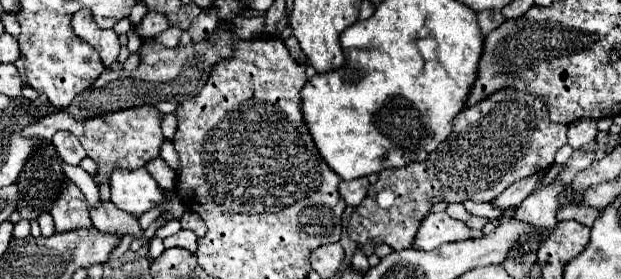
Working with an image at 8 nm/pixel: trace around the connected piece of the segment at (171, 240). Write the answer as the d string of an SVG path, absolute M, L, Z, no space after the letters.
M179 230L177 234L165 238L163 244L165 244L165 248L179 246L179 248L185 248L189 252L195 252L197 250L197 234L191 232L191 230Z

